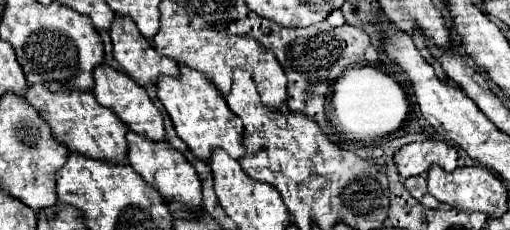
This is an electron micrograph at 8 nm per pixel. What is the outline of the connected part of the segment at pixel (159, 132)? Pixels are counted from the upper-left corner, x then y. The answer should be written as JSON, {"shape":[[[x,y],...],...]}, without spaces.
{"shape":[[[99,66],[93,72],[95,78],[95,88],[93,94],[97,98],[97,102],[109,110],[115,112],[115,116],[127,124],[127,128],[135,134],[141,134],[145,138],[149,138],[151,142],[163,142],[165,140],[165,128],[163,128],[163,116],[159,112],[159,108],[151,102],[151,98],[147,96],[147,92],[143,88],[139,88],[137,84],[131,84],[131,80],[127,80],[127,76],[123,72],[117,72],[109,66]]]}

